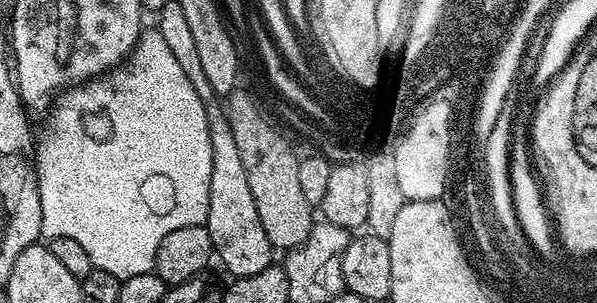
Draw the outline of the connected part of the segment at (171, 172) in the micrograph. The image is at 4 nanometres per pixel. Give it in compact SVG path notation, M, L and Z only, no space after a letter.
M156 30L142 31L141 36L137 39L137 44L134 45L132 52L129 53L127 59L118 64L116 68L105 73L104 76L95 80L86 80L85 83L70 87L68 90L62 91L60 95L56 97L55 103L52 105L51 111L48 113L49 125L45 128L45 133L41 136L41 141L37 144L37 160L35 156L35 171L37 174L37 189L39 190L39 202L43 206L43 222L41 223L41 231L46 237L52 238L54 236L62 236L63 238L75 238L75 241L79 242L80 246L87 252L87 257L90 258L90 262L93 268L107 271L109 274L113 274L119 281L131 278L134 274L147 274L153 271L153 263L155 262L155 254L159 250L159 242L163 242L163 238L167 238L167 234L171 234L171 230L180 230L183 226L199 226L205 223L207 218L207 210L209 209L209 195L211 194L211 150L201 150L197 152L199 148L199 142L203 148L207 148L205 140L197 140L197 136L179 136L179 120L167 120L167 92L165 92L165 47L167 42L163 42L163 34L159 34Z

